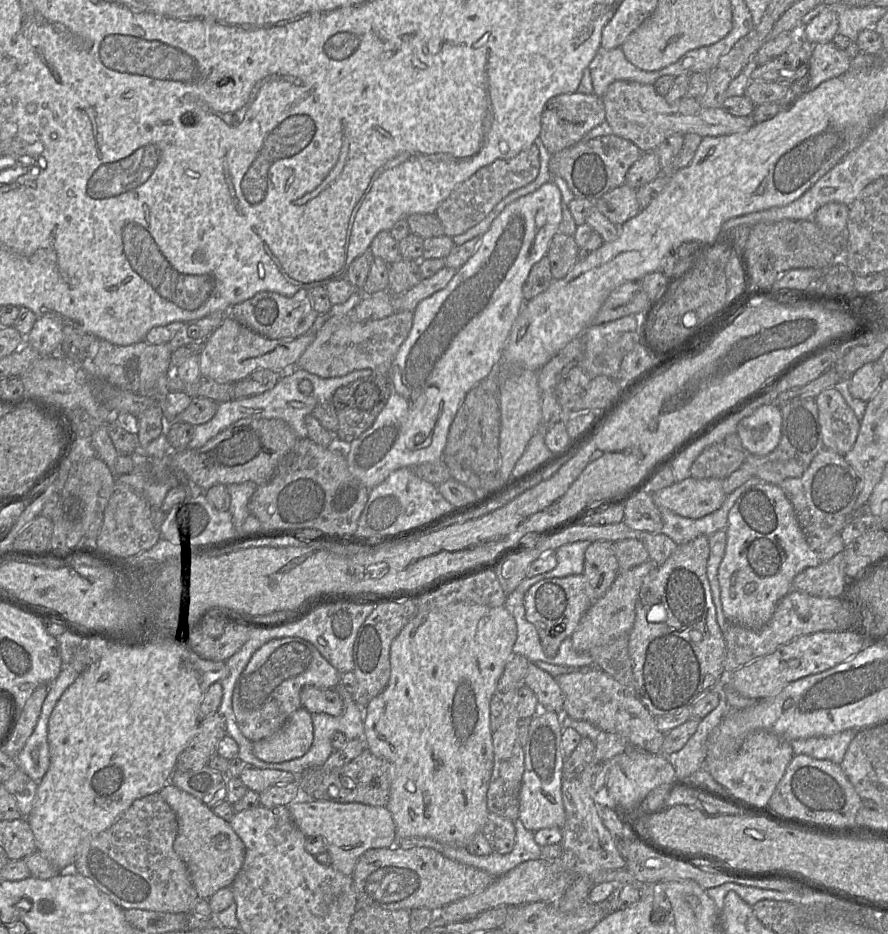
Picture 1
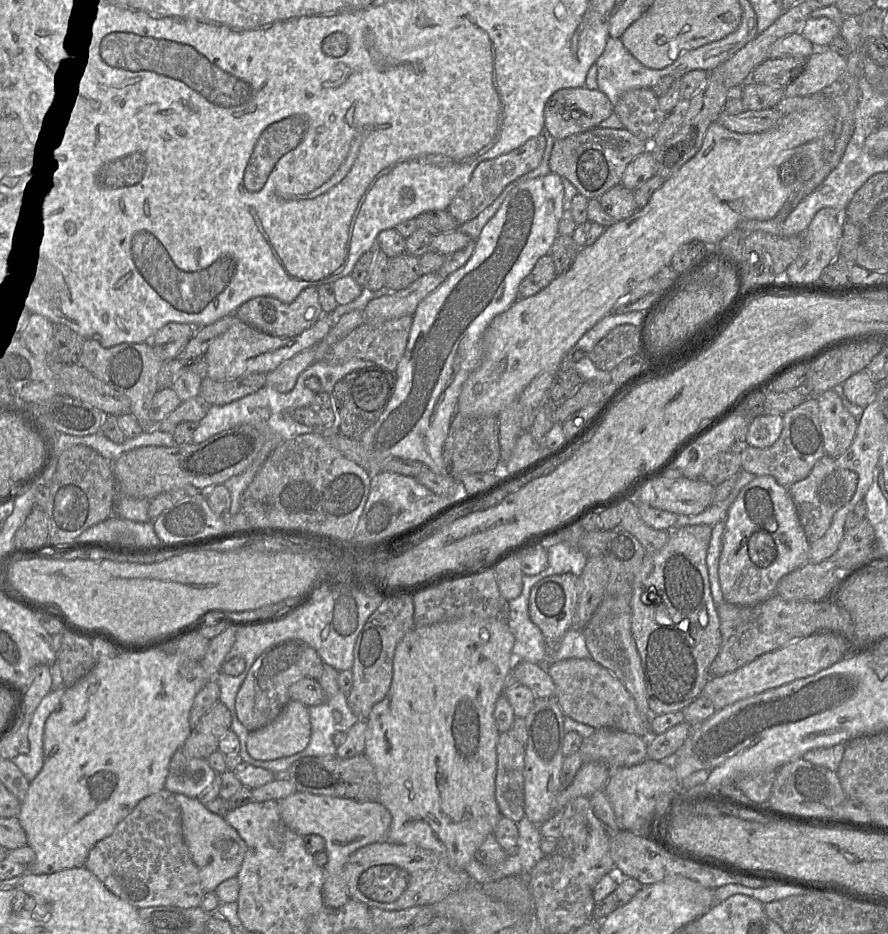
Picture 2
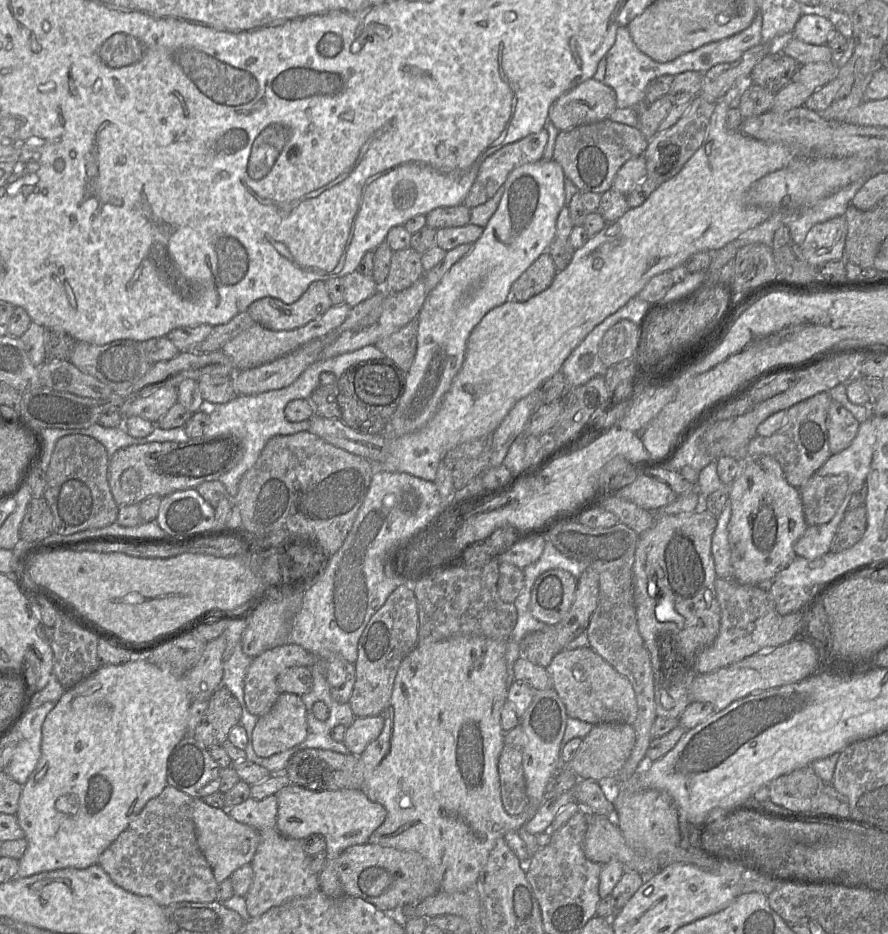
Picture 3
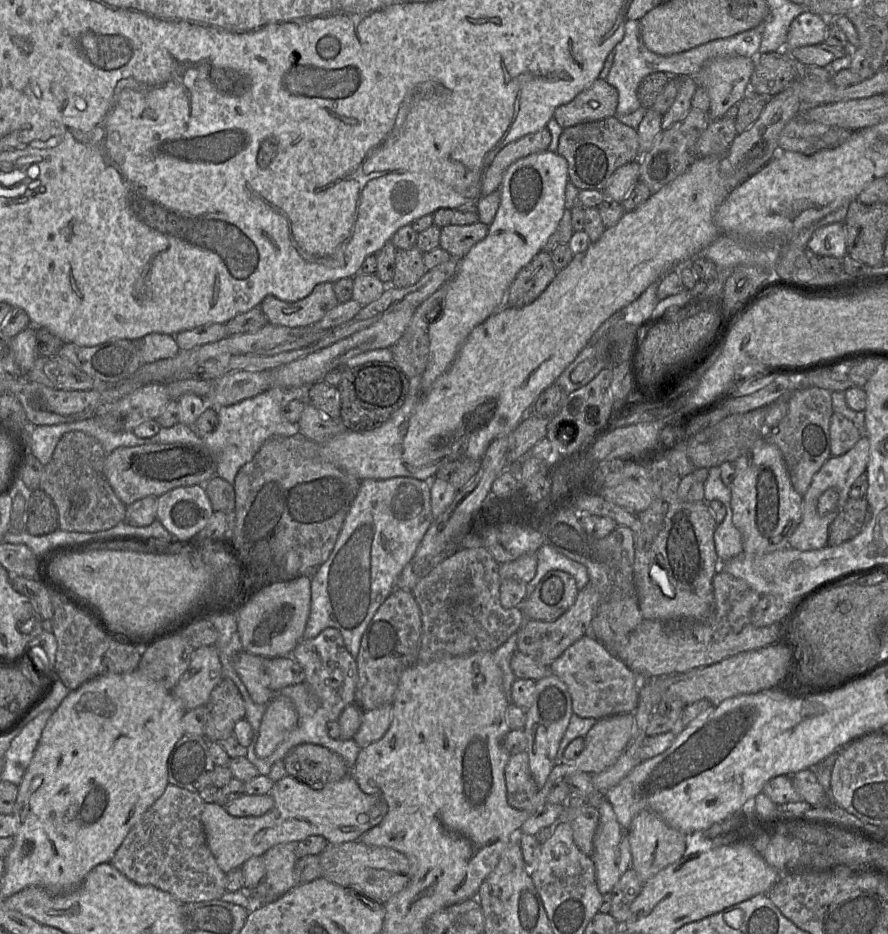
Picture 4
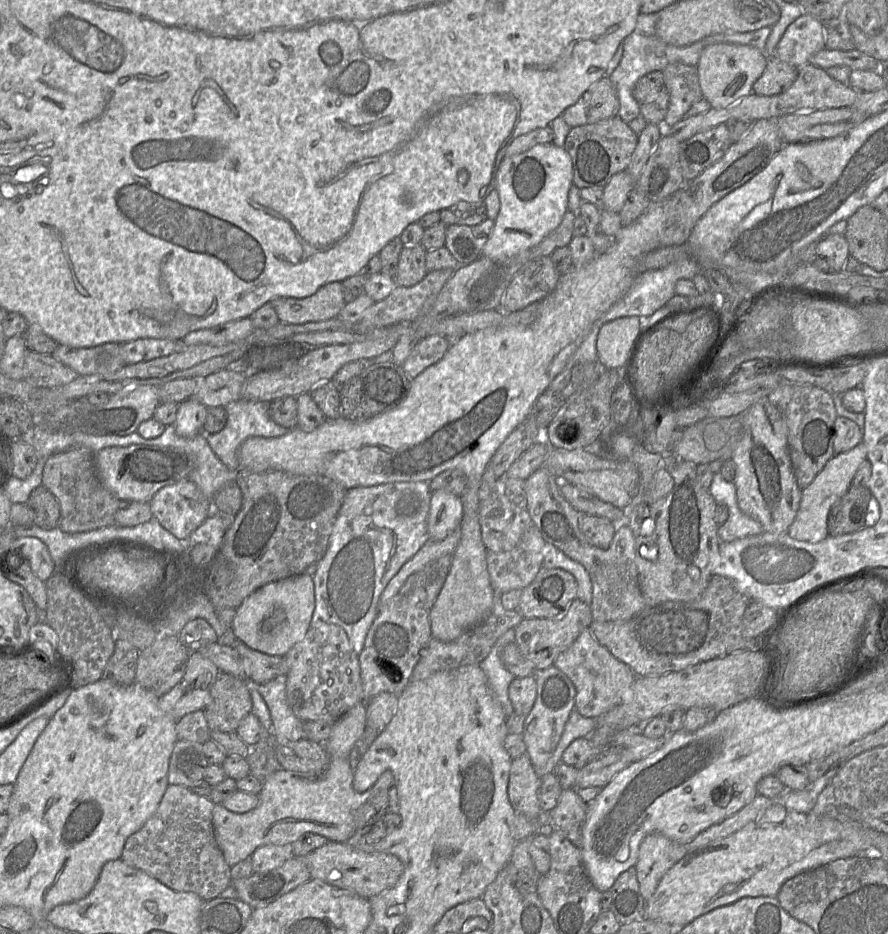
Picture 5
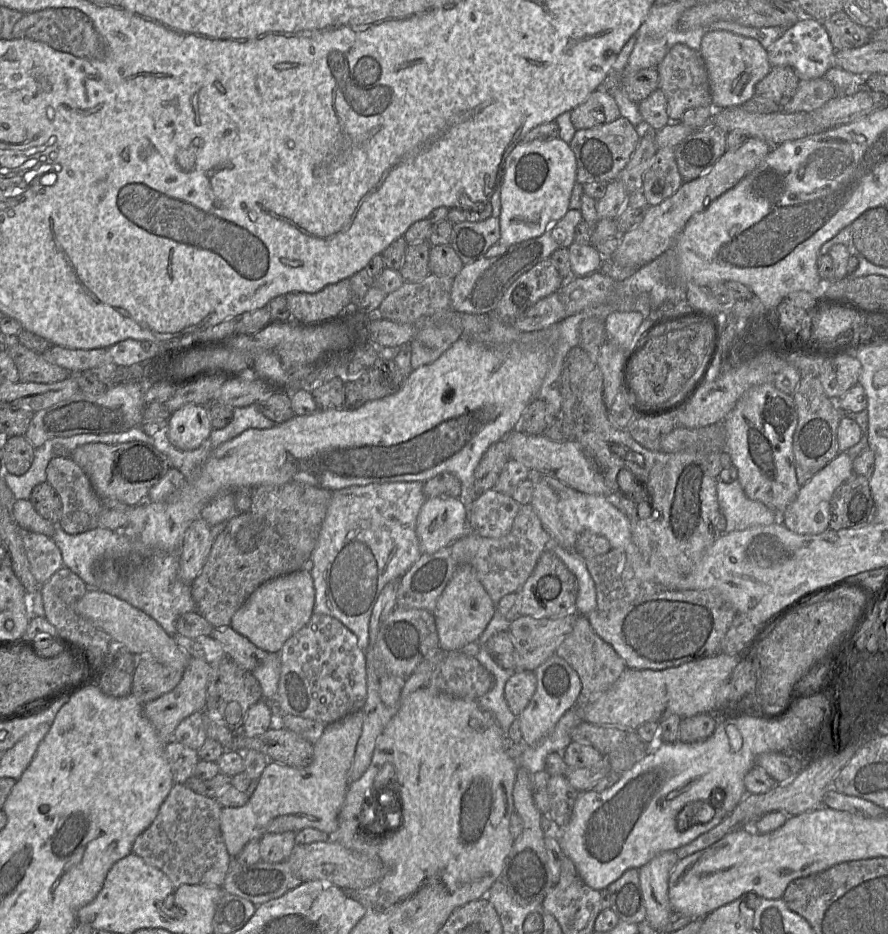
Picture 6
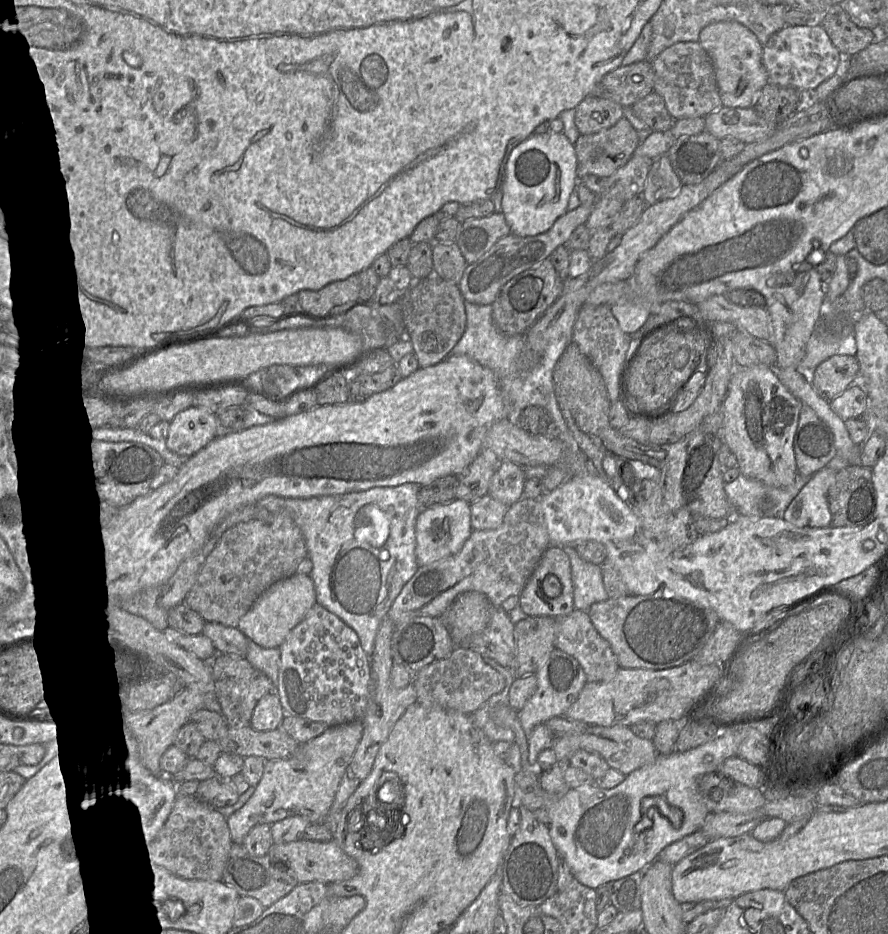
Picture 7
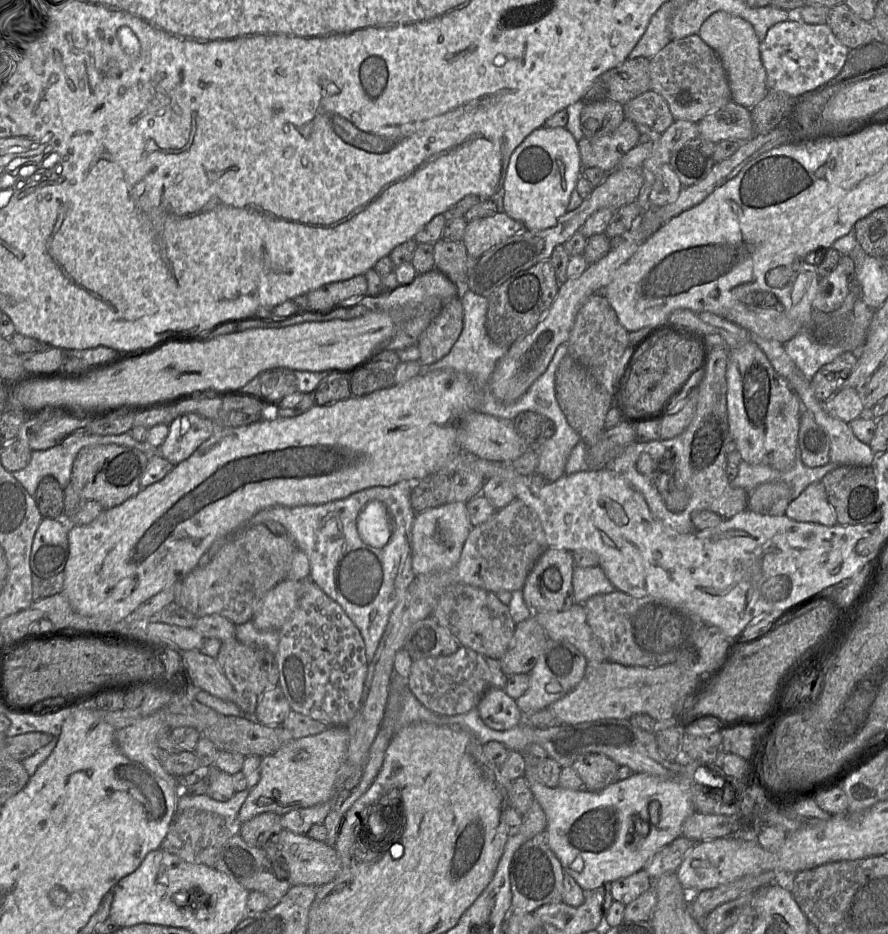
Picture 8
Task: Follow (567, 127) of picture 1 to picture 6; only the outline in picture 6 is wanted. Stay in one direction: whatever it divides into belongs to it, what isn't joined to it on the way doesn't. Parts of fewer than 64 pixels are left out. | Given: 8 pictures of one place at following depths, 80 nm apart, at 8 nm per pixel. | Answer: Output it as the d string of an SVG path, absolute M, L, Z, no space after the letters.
M602 87L593 91L583 103L570 113L571 123L576 130L610 123L620 117L614 97Z

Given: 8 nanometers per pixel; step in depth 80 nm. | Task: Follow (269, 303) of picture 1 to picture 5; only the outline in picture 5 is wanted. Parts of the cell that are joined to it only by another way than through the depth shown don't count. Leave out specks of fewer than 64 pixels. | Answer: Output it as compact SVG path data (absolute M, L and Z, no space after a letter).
M330 282L321 286L306 298L278 297L271 301L279 321L289 324L319 322L337 317L346 304L342 282Z

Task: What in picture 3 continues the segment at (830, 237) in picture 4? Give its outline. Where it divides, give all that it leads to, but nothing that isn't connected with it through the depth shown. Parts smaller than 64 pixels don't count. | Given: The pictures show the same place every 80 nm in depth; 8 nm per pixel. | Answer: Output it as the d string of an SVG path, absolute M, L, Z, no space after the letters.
M845 217L815 224L799 246L806 261L821 268L826 262L844 259L847 235Z

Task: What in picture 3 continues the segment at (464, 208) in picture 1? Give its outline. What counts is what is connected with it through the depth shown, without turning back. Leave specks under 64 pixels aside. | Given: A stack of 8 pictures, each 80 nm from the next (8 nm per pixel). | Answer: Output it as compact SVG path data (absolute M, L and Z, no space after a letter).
M542 129L538 133L502 147L484 159L462 204L472 209L487 202L515 168L541 160L547 141L548 132Z

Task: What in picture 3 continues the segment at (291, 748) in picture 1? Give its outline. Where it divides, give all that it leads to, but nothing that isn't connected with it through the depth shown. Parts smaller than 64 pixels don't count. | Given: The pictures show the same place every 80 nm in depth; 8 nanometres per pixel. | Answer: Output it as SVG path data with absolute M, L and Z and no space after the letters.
M281 693L270 711L259 717L253 729L252 745L256 755L268 758L303 742L308 733L306 716L306 707L300 696Z

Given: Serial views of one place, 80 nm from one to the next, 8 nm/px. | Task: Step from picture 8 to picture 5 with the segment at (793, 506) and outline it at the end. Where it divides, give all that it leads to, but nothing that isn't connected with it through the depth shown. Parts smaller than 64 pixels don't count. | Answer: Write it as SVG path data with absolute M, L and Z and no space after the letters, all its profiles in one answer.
M860 442L851 450L835 454L817 474L814 480L802 490L800 506L788 529L788 535L798 541L818 543L828 537L828 515L833 505L848 491L853 478L867 459L867 448Z

